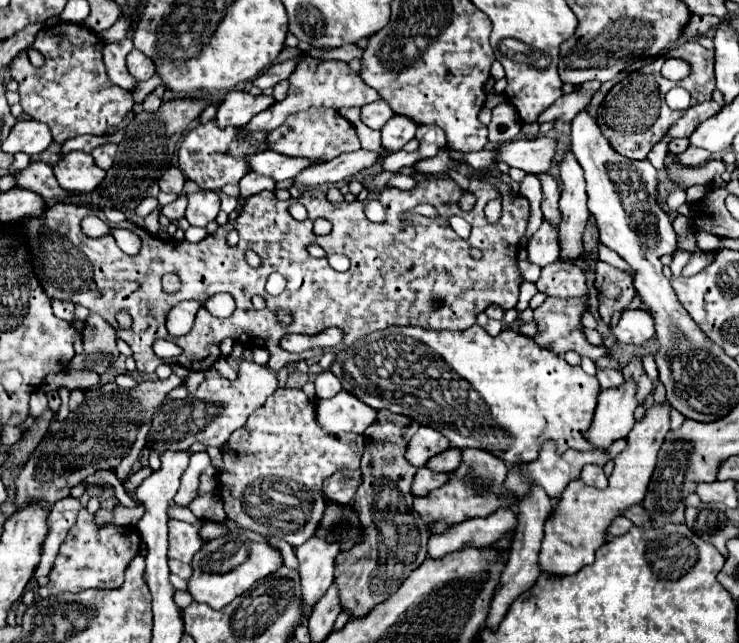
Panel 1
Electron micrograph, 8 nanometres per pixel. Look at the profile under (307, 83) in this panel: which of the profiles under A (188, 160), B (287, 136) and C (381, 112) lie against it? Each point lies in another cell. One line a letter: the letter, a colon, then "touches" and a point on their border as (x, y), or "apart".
A: touches (253, 132)
B: touches (302, 111)
C: touches (370, 103)

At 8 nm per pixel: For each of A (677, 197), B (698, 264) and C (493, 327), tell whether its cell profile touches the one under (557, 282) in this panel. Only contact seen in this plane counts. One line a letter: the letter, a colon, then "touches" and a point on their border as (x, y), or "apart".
A: apart
B: apart
C: apart

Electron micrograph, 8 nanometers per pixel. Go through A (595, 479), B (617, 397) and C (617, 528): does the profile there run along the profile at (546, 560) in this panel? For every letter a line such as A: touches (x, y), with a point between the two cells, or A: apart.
A: touches (593, 486)
B: touches (631, 429)
C: touches (609, 526)

